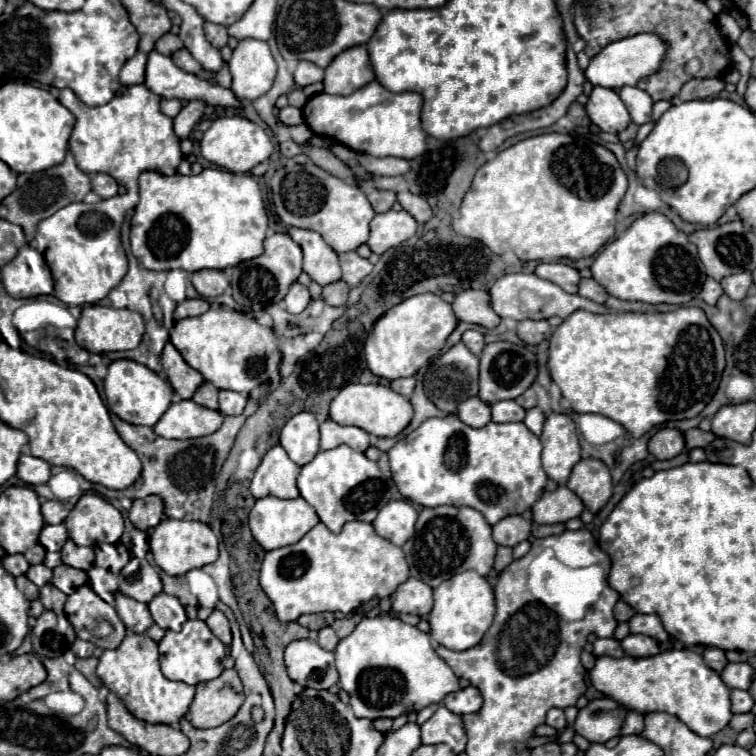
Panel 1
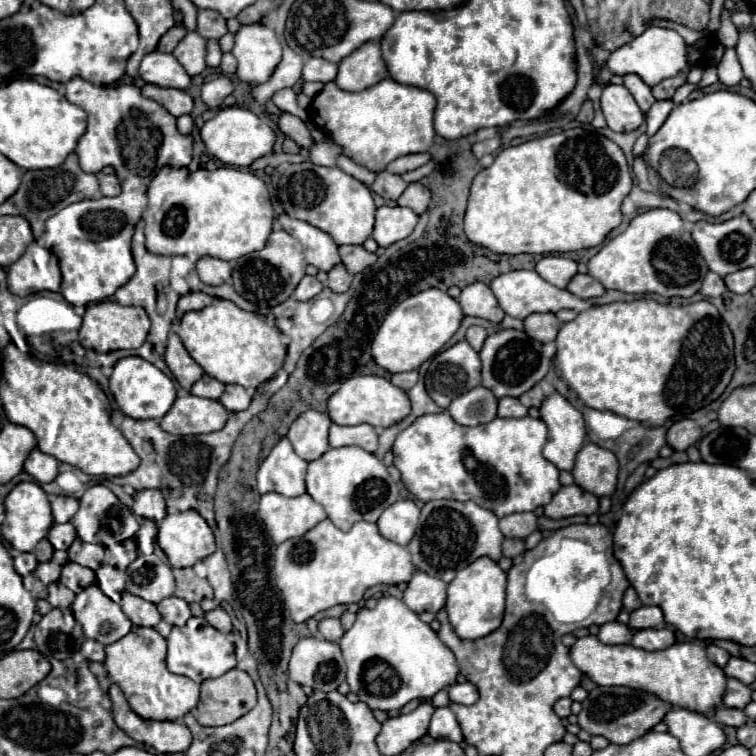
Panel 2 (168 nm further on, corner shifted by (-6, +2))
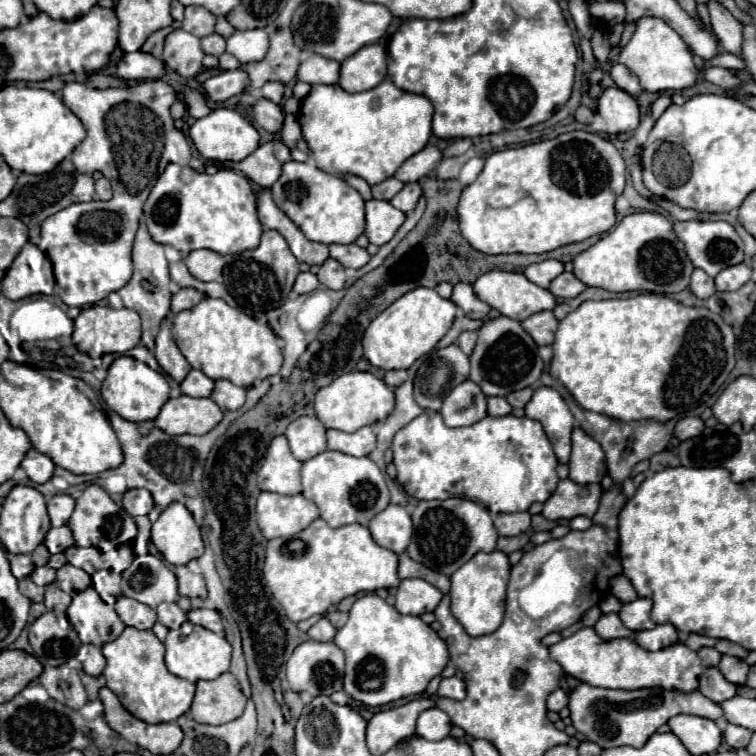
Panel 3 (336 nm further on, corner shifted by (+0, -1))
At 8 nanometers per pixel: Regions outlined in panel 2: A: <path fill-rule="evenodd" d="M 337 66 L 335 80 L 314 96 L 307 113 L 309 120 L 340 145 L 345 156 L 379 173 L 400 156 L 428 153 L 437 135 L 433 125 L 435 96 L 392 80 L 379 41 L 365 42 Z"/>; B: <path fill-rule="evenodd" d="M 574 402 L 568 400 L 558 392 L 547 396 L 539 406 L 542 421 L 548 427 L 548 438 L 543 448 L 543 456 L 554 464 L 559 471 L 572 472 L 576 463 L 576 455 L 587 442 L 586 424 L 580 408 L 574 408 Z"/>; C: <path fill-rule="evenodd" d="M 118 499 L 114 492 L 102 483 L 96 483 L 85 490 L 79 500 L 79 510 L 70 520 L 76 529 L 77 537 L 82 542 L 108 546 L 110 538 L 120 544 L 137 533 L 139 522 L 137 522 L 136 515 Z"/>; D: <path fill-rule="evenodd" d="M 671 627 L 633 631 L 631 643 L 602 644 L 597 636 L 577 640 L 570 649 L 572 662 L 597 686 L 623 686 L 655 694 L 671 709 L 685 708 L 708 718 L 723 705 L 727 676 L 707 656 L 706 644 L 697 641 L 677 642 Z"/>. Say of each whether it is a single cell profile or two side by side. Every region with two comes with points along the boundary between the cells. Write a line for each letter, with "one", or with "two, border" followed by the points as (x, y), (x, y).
A: two, border (388, 77), (384, 77), (375, 84), (360, 91), (341, 89), (333, 80)
B: one
C: one
D: two, border (677, 642), (655, 650), (646, 650), (630, 644)

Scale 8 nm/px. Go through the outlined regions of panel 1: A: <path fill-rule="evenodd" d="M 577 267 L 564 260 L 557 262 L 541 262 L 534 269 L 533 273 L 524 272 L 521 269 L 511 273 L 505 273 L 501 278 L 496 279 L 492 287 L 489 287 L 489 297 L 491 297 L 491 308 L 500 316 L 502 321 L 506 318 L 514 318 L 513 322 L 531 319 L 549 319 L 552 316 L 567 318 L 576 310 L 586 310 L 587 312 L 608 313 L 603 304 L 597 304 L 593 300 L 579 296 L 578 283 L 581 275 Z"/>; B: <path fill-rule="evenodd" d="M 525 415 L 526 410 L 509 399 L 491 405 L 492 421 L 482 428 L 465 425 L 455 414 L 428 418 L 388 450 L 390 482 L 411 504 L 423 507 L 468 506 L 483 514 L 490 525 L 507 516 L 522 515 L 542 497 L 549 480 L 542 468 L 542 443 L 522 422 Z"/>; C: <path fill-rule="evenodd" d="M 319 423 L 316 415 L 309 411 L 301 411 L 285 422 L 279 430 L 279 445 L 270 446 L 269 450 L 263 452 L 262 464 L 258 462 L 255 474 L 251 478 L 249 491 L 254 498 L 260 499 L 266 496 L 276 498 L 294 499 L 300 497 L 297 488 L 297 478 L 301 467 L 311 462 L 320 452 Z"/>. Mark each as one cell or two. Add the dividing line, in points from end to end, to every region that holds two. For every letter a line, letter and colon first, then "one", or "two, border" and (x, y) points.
A: two, border (532, 273), (543, 279), (548, 279), (566, 291), (576, 293)
B: two, border (492, 421), (507, 422), (521, 422)
C: two, border (279, 445), (288, 456), (300, 467)

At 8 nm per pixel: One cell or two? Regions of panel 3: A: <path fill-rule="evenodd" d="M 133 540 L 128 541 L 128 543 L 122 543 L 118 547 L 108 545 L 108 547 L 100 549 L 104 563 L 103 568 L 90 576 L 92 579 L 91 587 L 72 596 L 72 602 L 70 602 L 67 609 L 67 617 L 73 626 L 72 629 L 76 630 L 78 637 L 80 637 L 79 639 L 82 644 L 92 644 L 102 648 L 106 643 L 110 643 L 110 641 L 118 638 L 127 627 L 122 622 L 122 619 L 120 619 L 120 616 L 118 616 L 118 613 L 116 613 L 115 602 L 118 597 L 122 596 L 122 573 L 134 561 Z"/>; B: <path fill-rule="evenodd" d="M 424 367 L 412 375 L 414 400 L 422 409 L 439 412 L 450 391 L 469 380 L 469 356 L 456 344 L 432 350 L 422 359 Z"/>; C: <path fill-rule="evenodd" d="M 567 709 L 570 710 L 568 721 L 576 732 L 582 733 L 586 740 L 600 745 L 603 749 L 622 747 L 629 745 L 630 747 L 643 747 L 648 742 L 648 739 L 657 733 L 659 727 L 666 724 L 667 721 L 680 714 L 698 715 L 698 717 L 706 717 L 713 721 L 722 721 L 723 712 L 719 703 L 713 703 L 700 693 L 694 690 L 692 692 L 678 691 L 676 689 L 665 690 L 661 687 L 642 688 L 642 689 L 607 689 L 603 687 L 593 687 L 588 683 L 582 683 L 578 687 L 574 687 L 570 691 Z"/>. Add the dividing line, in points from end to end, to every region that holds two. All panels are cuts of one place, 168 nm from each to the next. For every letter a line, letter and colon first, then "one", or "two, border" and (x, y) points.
A: two, border (93, 586), (103, 600), (114, 606)
B: one
C: one

